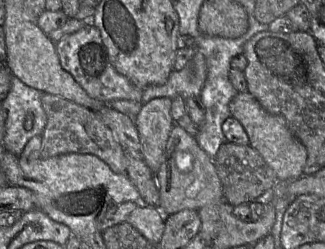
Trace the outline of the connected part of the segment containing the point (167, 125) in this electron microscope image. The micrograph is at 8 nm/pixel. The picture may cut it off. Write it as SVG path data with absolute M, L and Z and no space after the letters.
M155 98L142 104L135 118L143 160L154 175L165 159L167 140L175 124L171 116L171 106L171 98Z

